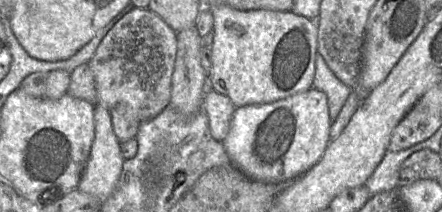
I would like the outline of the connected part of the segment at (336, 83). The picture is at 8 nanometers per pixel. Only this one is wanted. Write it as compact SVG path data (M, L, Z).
M318 52L316 53L313 87L326 94L332 123L341 112L352 92L352 88L345 85L334 75Z

